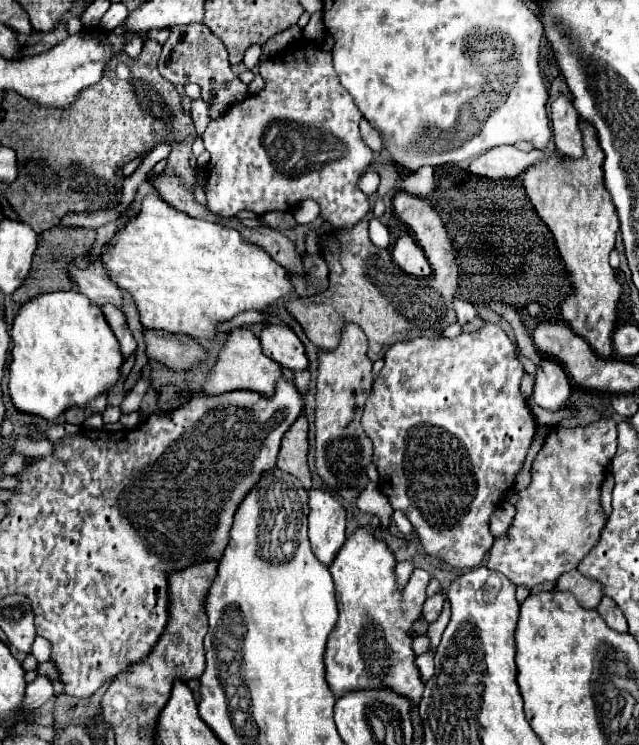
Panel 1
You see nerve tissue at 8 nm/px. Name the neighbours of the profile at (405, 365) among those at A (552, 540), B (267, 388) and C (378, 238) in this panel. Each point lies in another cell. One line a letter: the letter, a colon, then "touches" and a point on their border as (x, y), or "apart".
A: touches (489, 551)
B: apart
C: apart

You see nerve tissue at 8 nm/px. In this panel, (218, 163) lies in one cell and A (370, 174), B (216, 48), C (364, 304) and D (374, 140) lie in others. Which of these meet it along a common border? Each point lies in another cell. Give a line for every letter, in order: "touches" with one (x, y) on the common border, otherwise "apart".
A: touches (359, 179)
B: touches (239, 101)
C: touches (350, 226)
D: touches (361, 137)

